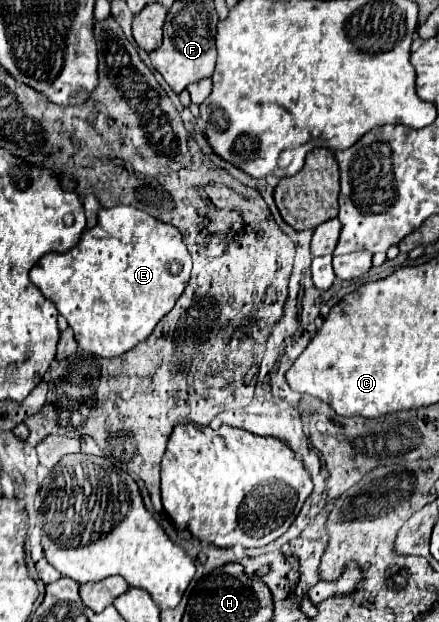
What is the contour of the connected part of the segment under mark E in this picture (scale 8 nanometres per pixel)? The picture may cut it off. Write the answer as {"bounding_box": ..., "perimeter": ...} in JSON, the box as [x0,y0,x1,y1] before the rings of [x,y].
{"bounding_box":[30,206,190,358],"perimeter":[[[114,206],[98,212],[98,224],[82,232],[78,246],[70,248],[68,252],[52,252],[42,256],[30,270],[30,280],[68,320],[80,350],[100,358],[116,358],[152,334],[156,324],[174,308],[176,300],[184,292],[190,272],[190,252],[174,226],[158,222],[134,206]]]}

